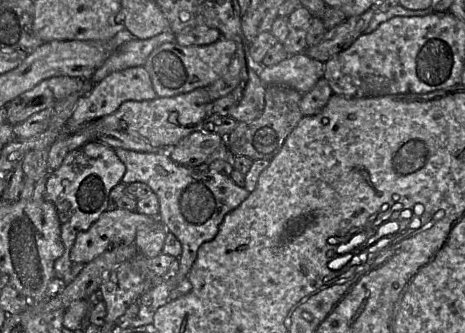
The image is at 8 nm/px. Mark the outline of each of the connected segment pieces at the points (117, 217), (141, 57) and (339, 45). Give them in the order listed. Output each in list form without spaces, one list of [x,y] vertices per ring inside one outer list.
[[[118,208],[107,209],[87,231],[77,234],[70,260],[86,265],[109,249],[131,245],[138,229],[152,225],[154,220],[158,217]]]
[[[165,31],[152,38],[133,38],[118,47],[92,75],[90,81],[97,84],[112,72],[130,67],[144,66],[154,49],[165,43],[176,42],[175,34]]]
[[[370,8],[360,15],[347,18],[328,30],[317,45],[307,47],[303,53],[312,59],[327,62],[351,46],[364,33],[375,13],[376,8]]]

